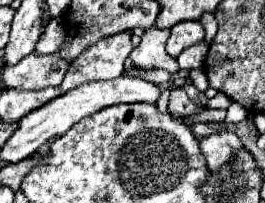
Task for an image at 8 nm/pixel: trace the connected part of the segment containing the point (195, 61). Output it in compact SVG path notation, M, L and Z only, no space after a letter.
M201 41L201 43L197 43L197 45L189 47L189 49L185 49L185 51L177 57L179 67L181 67L181 69L189 69L189 71L191 71L191 69L199 69L199 67L203 65L203 61L205 61L207 49L209 49L209 45L207 45L205 41Z

